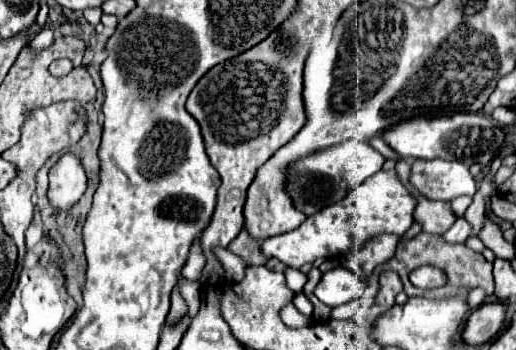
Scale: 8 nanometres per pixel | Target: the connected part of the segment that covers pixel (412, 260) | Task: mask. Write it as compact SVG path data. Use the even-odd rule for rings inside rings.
M420 231L416 237L412 239L400 239L398 241L398 247L396 247L396 253L382 265L384 269L392 269L400 275L402 283L404 283L404 293L408 297L430 297L430 299L442 299L442 297L454 297L458 293L458 289L466 287L466 289L476 289L476 287L482 287L486 291L486 295L492 295L494 293L494 279L492 279L492 263L488 263L484 259L482 253L476 253L472 251L470 247L466 247L464 243L460 245L452 245L452 243L446 243L442 235L434 235L434 233L424 233ZM422 265L436 265L440 269L444 269L444 273L448 275L448 283L440 289L434 289L434 291L424 291L424 289L418 289L414 287L410 281L408 281L408 273L416 267L422 267Z

